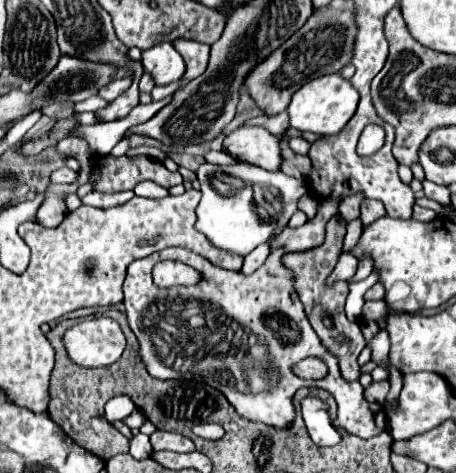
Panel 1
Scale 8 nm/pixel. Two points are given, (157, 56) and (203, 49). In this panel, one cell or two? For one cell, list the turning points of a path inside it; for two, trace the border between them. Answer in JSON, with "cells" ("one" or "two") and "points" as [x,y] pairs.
{"cells":"two","points":[[173,43],[173,46],[176,46],[176,49],[178,49],[183,60],[186,62],[186,72],[183,74],[182,81]]}

